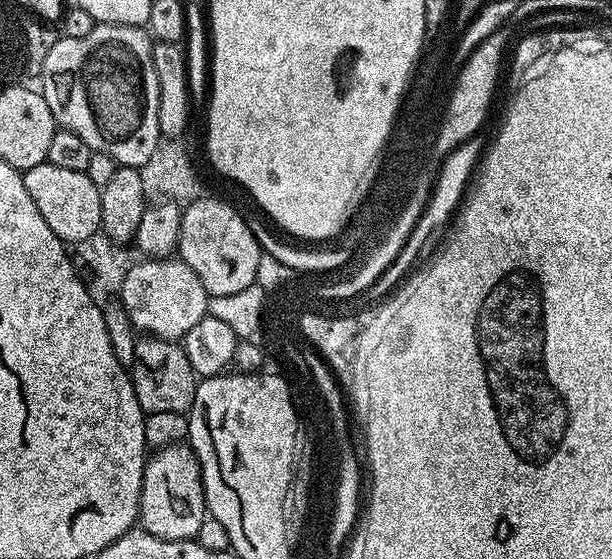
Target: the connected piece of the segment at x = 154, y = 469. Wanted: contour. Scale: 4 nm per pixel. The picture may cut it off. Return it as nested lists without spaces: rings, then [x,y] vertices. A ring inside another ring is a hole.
[[[188,443],[169,444],[145,461],[141,483],[139,524],[155,538],[164,540],[192,540],[199,534],[199,526],[207,518],[205,494],[197,467],[197,458]]]

